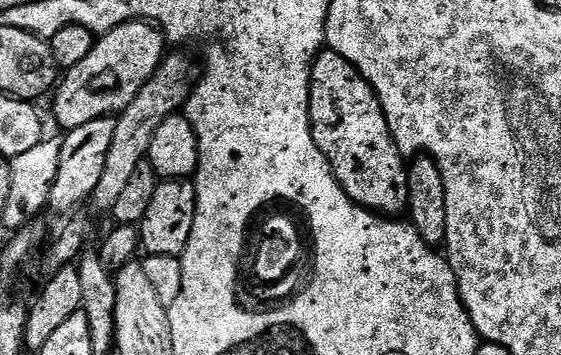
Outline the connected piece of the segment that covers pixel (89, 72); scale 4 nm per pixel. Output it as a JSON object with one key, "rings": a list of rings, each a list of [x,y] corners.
{"rings":[[[131,20],[99,35],[88,58],[69,68],[61,77],[53,93],[55,122],[62,130],[69,130],[96,122],[96,118],[123,112],[162,67],[168,52],[165,39],[167,37],[153,23],[141,20]]]}

